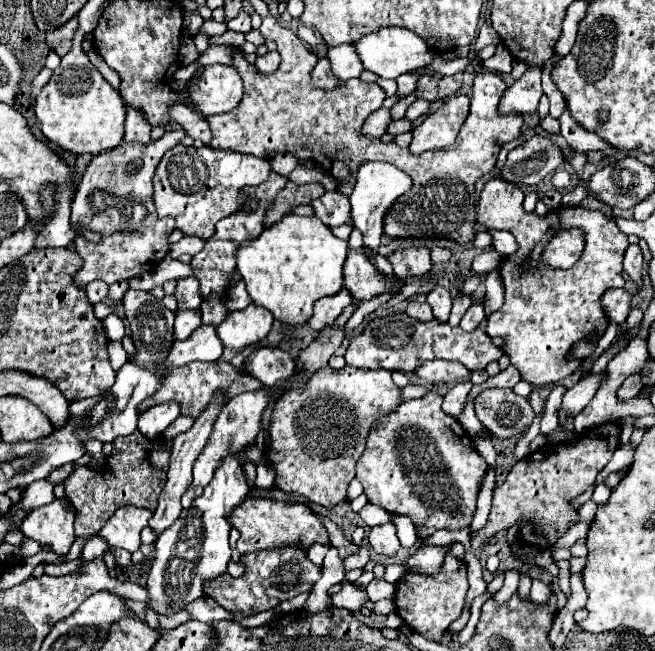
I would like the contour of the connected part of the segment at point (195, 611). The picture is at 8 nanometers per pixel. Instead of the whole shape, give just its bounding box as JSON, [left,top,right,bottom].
[184,596,230,622]

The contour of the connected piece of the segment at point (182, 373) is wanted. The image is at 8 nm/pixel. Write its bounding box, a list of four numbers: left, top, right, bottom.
[140,360,266,418]

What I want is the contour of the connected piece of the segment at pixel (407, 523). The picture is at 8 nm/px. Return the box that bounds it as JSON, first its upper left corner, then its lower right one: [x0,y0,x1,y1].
[392,514,418,548]

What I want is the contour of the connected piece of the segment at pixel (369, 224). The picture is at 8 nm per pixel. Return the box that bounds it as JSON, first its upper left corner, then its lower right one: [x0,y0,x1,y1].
[350,162,410,252]

